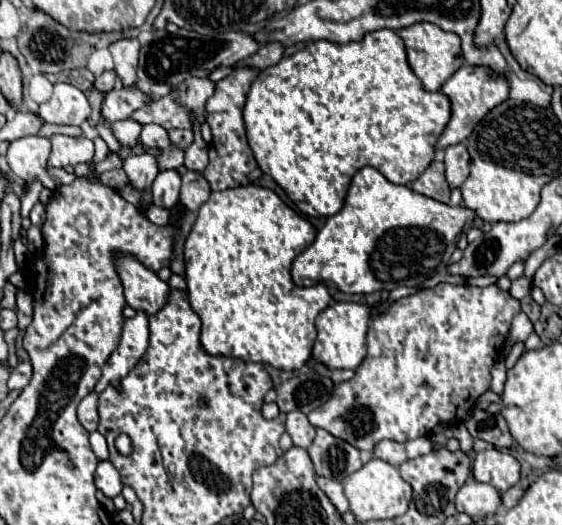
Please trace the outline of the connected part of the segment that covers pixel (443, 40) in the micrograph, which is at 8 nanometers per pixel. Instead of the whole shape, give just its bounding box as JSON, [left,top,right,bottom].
[398,22,464,92]

